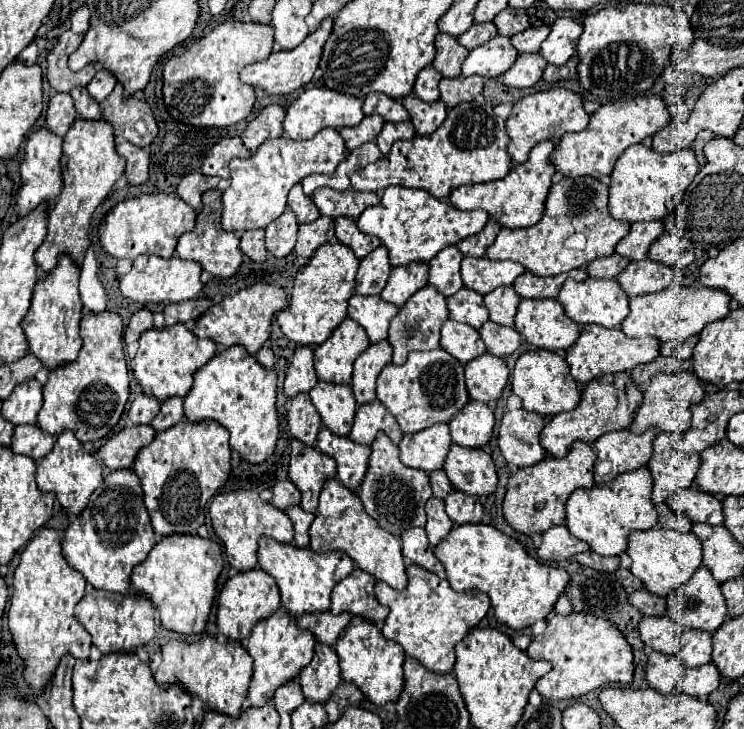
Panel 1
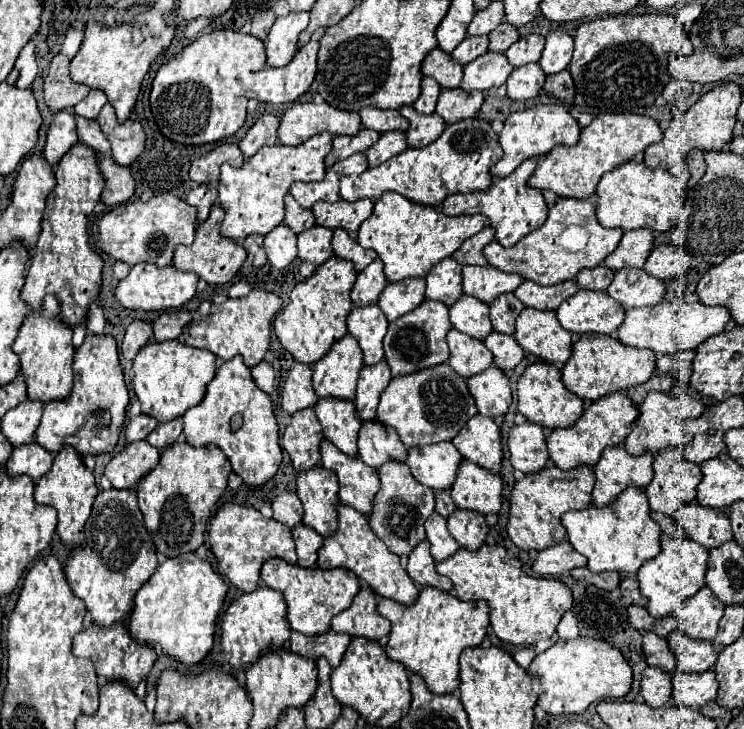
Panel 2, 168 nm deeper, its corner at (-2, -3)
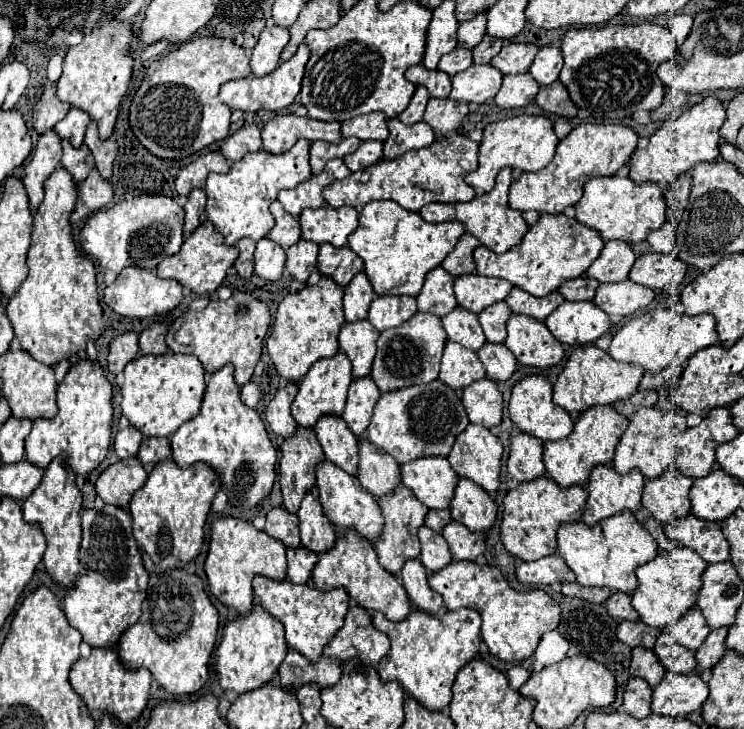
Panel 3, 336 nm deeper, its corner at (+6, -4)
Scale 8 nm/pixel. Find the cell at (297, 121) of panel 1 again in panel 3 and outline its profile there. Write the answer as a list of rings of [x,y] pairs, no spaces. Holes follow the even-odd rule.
[[[278,115],[262,129],[262,149],[268,153],[286,153],[298,139],[338,143],[342,139],[340,123],[314,121],[296,115]]]

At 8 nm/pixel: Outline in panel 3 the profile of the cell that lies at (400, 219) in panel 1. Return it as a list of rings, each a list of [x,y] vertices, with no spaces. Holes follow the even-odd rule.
[[[374,201],[362,207],[358,229],[348,237],[348,247],[364,261],[364,273],[376,295],[416,297],[424,285],[426,273],[436,269],[464,233],[458,221],[428,223],[418,213],[402,209],[392,201]]]

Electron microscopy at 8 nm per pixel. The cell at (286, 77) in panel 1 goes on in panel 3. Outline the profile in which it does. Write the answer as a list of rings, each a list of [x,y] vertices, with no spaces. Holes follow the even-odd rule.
[[[302,43],[296,51],[296,55],[286,61],[286,63],[280,63],[280,67],[276,71],[272,71],[270,75],[266,77],[248,77],[248,79],[236,79],[236,81],[230,81],[226,85],[220,87],[220,93],[218,93],[218,99],[222,103],[226,103],[230,109],[240,109],[240,111],[260,111],[260,109],[268,109],[268,111],[280,111],[284,107],[288,107],[296,95],[300,93],[300,81],[304,77],[304,67],[306,67],[306,61],[308,61],[308,55],[310,51],[306,49],[306,45]]]

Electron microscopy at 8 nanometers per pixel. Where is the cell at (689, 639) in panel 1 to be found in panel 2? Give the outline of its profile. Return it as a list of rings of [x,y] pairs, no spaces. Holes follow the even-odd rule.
[[[678,630],[668,636],[670,648],[674,652],[676,668],[682,672],[706,672],[716,662],[716,648],[712,642],[694,640]]]

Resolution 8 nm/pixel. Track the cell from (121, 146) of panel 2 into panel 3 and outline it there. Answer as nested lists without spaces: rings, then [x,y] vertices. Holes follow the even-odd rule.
[[[90,121],[88,129],[86,129],[86,137],[84,137],[84,145],[90,149],[90,153],[94,155],[94,163],[96,169],[100,171],[102,179],[110,179],[112,175],[112,165],[114,165],[114,157],[118,153],[118,147],[114,143],[114,139],[106,139],[100,141],[98,137],[98,127],[94,125],[94,121]]]

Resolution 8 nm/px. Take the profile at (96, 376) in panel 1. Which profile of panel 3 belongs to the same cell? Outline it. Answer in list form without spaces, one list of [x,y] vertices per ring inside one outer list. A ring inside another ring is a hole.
[[[80,359],[70,369],[66,379],[58,385],[58,415],[54,419],[34,421],[26,437],[26,461],[46,469],[56,457],[82,477],[88,477],[108,455],[110,429],[112,429],[112,387],[98,363]]]

